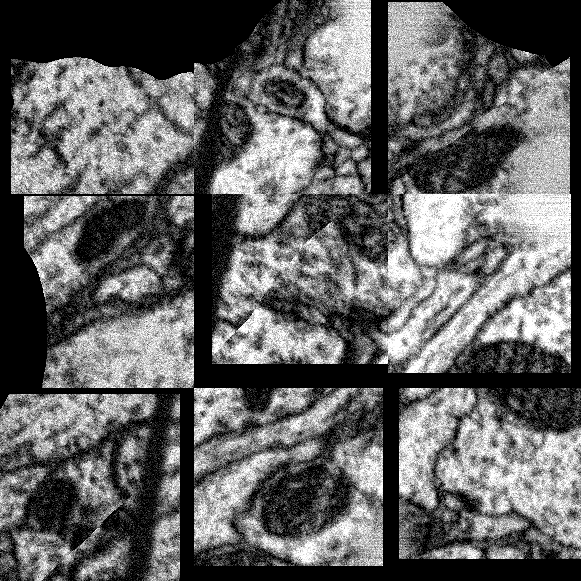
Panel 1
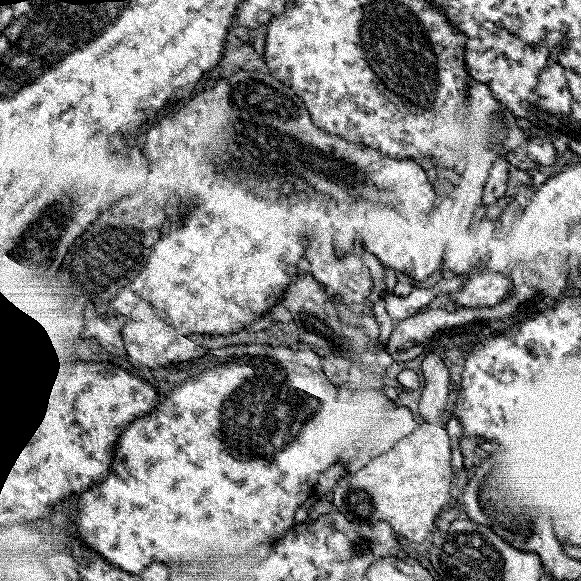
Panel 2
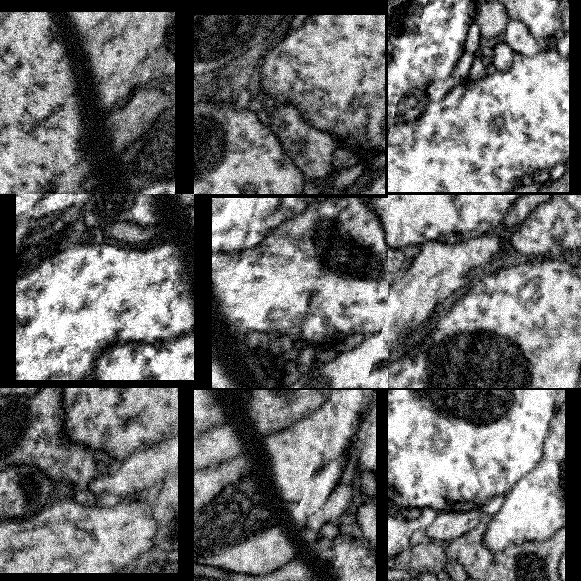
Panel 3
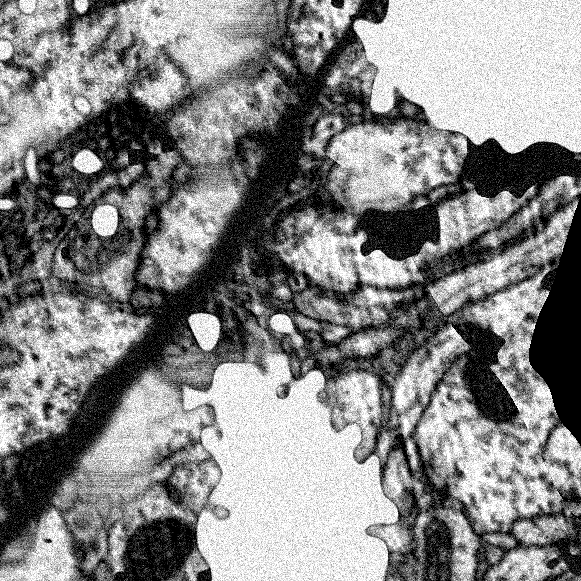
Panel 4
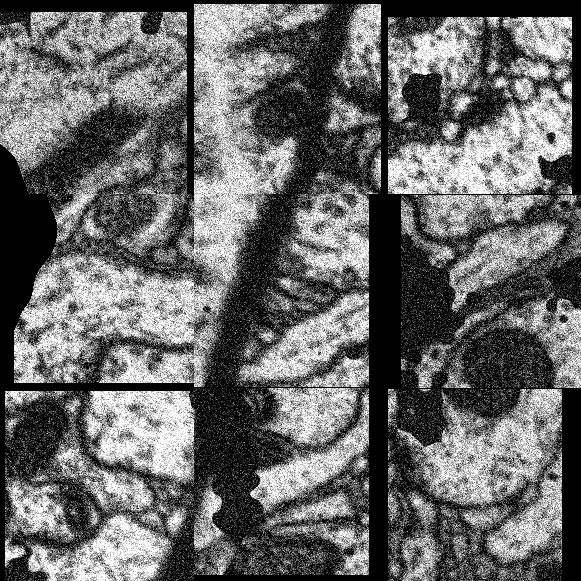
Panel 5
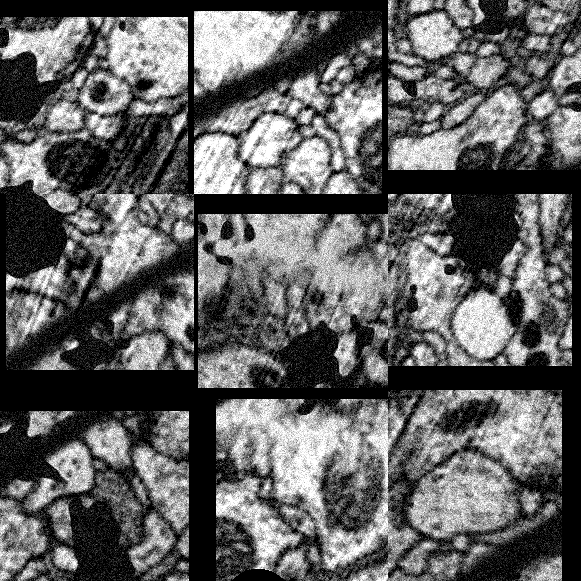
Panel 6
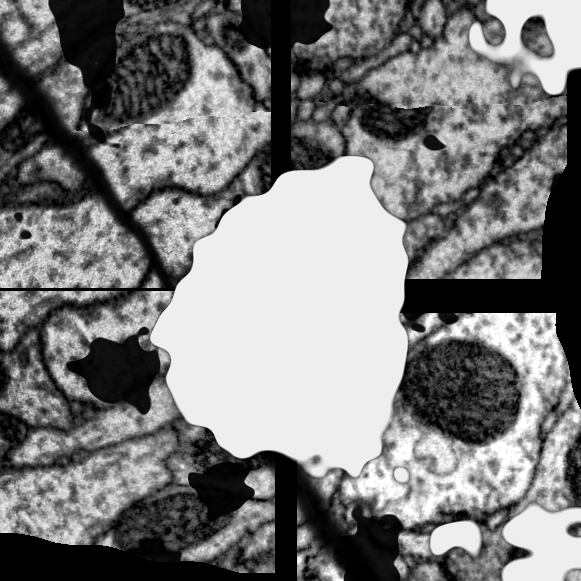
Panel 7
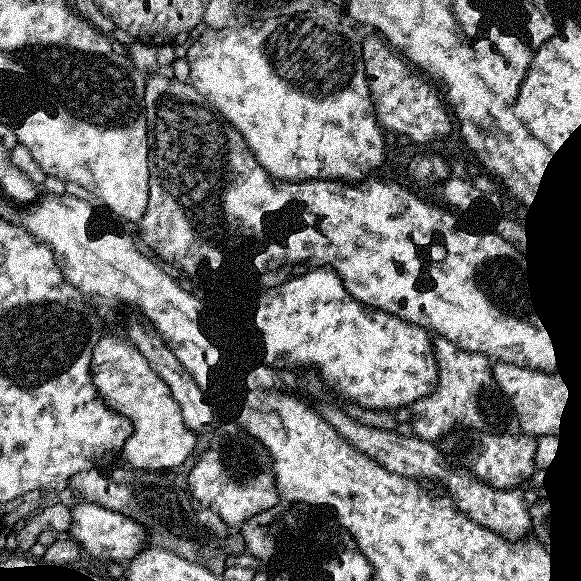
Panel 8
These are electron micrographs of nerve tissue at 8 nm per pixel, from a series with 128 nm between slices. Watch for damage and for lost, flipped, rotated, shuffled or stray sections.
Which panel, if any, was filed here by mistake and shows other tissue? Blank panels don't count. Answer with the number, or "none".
6

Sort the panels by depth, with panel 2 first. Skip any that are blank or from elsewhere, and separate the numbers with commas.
2, 4, 5, 3, 7, 1, 8

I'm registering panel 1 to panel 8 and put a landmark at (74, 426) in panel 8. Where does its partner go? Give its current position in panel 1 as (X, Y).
(500, 469)

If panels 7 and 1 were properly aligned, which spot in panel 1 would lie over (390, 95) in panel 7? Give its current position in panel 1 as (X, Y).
(486, 143)

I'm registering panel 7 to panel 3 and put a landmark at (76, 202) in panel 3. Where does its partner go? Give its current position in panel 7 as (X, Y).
(6, 165)

